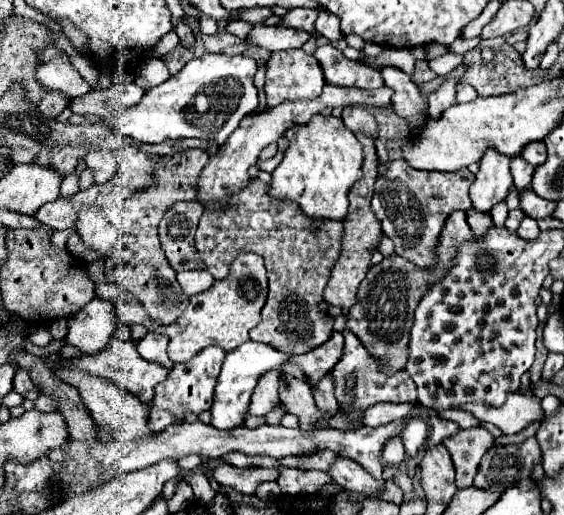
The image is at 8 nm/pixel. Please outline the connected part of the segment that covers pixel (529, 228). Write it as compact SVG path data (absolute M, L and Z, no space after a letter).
M524 217L524 221L520 223L520 229L518 229L518 235L520 235L522 239L534 239L534 237L538 237L538 235L540 235L540 229L538 229L536 219Z

